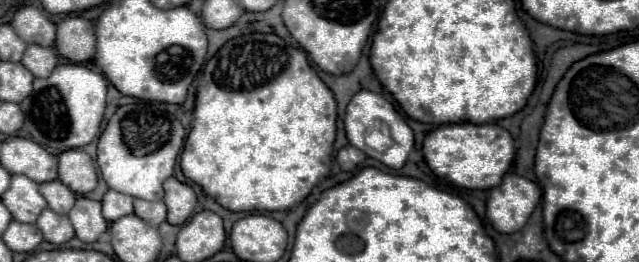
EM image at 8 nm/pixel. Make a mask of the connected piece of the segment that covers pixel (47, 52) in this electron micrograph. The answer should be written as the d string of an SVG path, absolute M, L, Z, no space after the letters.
M28 45L22 65L32 71L34 77L48 77L52 69L56 67L58 57L52 47L42 47L42 45Z

